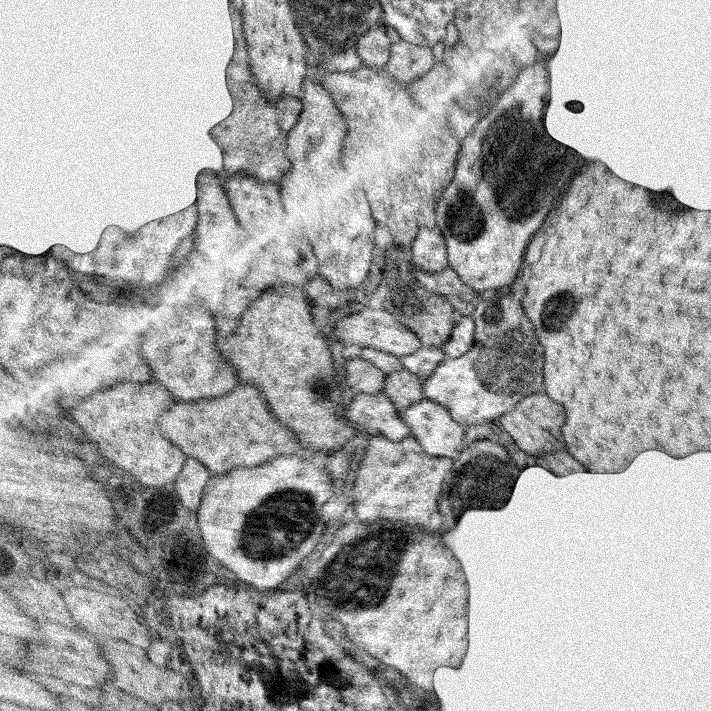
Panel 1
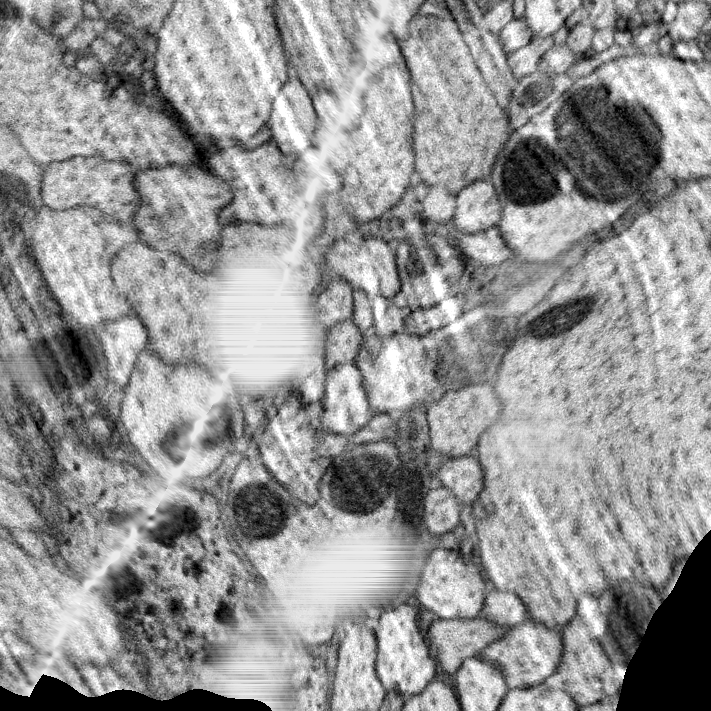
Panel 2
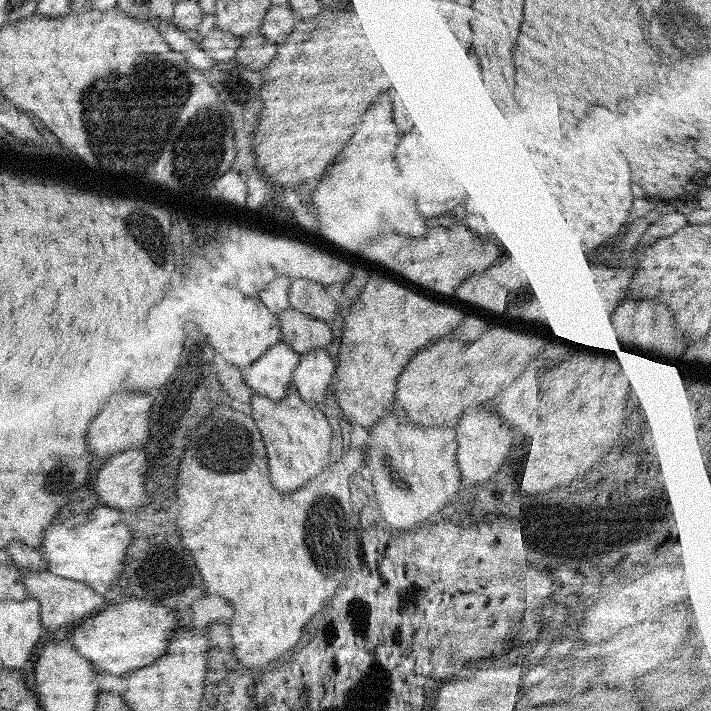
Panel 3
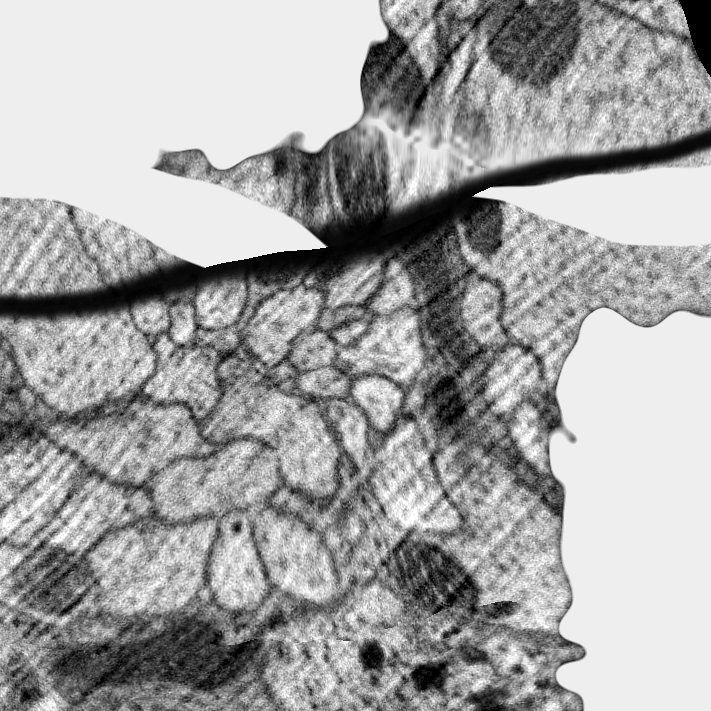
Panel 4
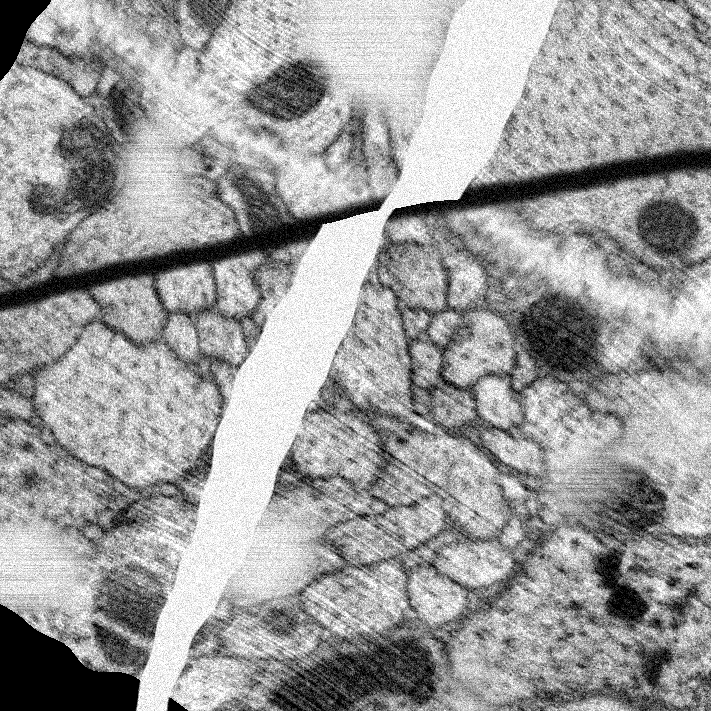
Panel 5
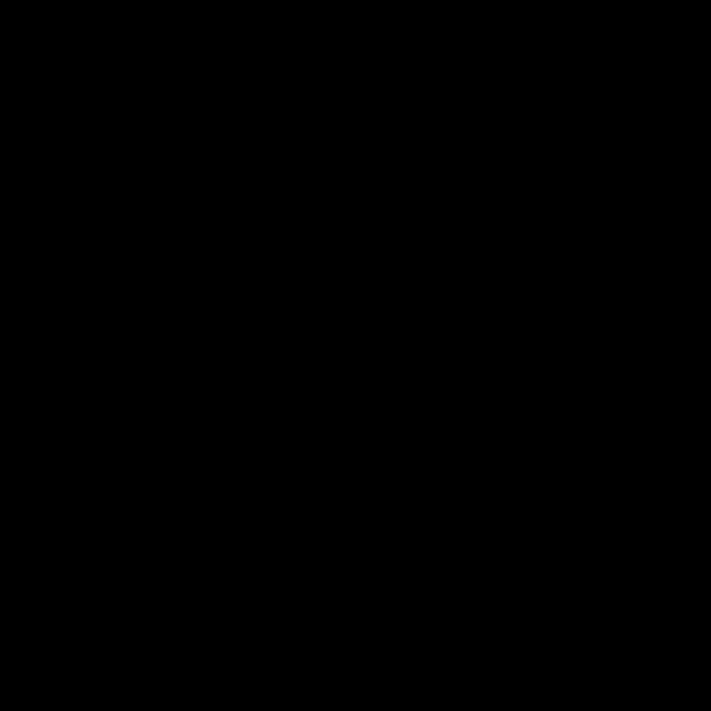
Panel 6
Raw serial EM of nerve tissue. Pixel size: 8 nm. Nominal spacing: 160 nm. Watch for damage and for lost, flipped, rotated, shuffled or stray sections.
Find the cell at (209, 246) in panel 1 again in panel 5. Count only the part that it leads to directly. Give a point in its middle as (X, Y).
(183, 331)

